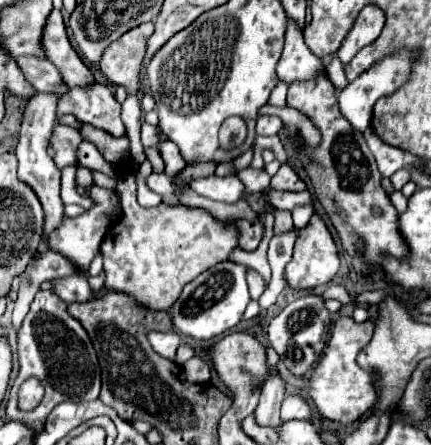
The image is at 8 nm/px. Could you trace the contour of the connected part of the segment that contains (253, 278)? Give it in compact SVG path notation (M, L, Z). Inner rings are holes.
M250 270L250 276L248 276L248 286L250 286L250 296L258 300L258 298L262 296L262 292L266 290L266 280L264 280L258 272Z

